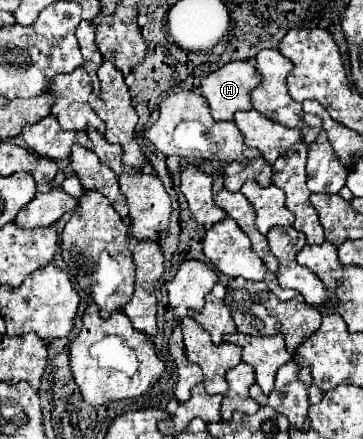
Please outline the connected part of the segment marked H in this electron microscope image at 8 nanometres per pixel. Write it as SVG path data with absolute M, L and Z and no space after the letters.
M230 61L202 79L202 95L208 99L214 121L230 121L236 111L252 109L250 89L258 85L258 73L250 61Z

